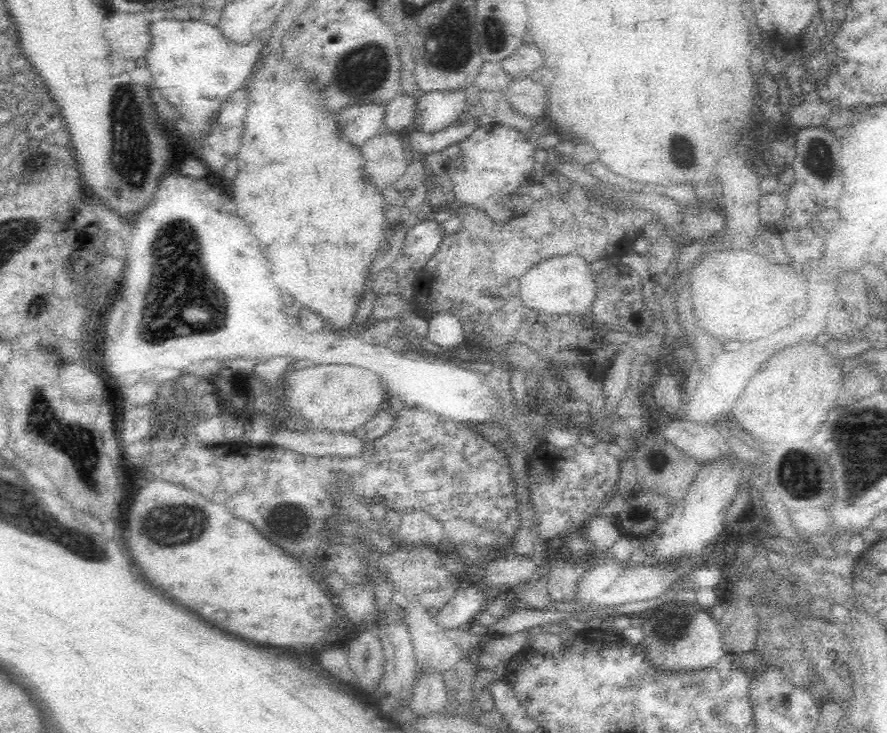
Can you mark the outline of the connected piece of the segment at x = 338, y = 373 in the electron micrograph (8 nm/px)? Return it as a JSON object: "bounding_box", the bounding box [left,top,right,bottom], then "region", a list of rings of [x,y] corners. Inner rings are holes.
{"bounding_box":[281,364,389,432],"region":[[[293,364],[281,366],[281,374],[286,386],[285,405],[290,408],[294,424],[301,428],[320,426],[326,430],[354,432],[382,410],[387,404],[384,398],[389,398],[382,388],[381,377],[371,367]]]}

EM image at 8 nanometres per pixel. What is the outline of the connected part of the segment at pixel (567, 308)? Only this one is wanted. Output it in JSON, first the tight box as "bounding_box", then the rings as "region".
{"bounding_box":[520,254,600,314],"region":[[[566,254],[556,256],[550,260],[544,260],[540,266],[528,270],[520,278],[520,294],[524,296],[524,302],[530,308],[544,310],[544,313],[552,314],[582,314],[589,313],[594,306],[599,292],[600,265],[591,264],[583,254]]]}

